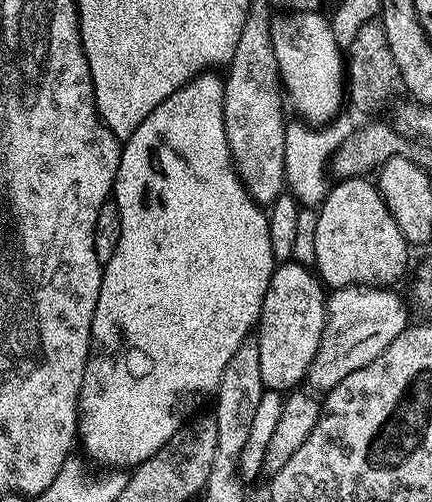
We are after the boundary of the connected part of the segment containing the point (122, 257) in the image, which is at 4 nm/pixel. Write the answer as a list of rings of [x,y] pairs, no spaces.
[[[204,71],[199,76],[194,77],[193,80],[185,83],[177,91],[173,91],[173,95],[169,95],[165,99],[165,103],[158,105],[151,114],[148,115],[145,121],[139,124],[139,129],[133,131],[131,137],[126,138],[121,145],[121,159],[119,160],[119,166],[117,167],[117,175],[115,176],[115,187],[113,190],[113,199],[117,203],[119,208],[119,214],[121,215],[121,239],[119,240],[119,246],[117,251],[113,251],[113,259],[109,259],[103,265],[103,278],[101,279],[101,291],[99,292],[99,298],[97,299],[97,307],[93,311],[93,327],[91,328],[91,350],[87,356],[87,366],[85,367],[85,379],[83,380],[83,386],[81,387],[81,395],[79,396],[79,431],[78,436],[81,438],[81,449],[92,462],[100,461],[100,466],[103,467],[127,467],[123,465],[129,465],[128,467],[136,467],[142,464],[143,461],[149,459],[159,448],[165,443],[168,443],[169,439],[178,432],[180,426],[184,424],[185,418],[183,416],[186,413],[194,414],[196,412],[195,404],[202,399],[203,393],[207,395],[214,394],[221,383],[221,371],[225,371],[225,367],[229,363],[229,358],[233,356],[233,351],[237,351],[237,347],[241,347],[241,343],[246,339],[249,334],[258,326],[259,316],[261,315],[261,307],[263,306],[263,300],[265,299],[265,291],[269,291],[271,286],[271,276],[276,267],[276,260],[273,255],[272,244],[270,243],[268,214],[265,212],[264,206],[256,203],[251,197],[251,192],[247,190],[246,185],[243,184],[243,178],[239,176],[236,168],[235,161],[231,157],[229,151],[229,139],[225,135],[225,115],[223,112],[223,82],[224,78],[219,77],[215,71]]]

